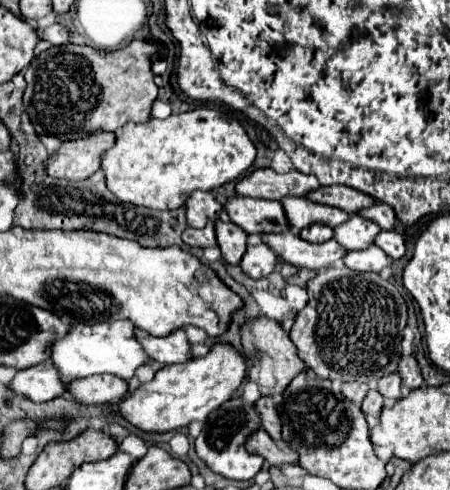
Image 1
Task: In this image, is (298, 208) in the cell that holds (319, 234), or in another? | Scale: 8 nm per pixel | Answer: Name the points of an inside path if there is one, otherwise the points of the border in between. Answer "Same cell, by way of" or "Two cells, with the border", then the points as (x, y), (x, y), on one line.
Two cells, with the border (298, 231), (305, 229), (307, 226), (316, 223), (321, 223), (322, 225), (327, 225), (328, 227), (333, 228)

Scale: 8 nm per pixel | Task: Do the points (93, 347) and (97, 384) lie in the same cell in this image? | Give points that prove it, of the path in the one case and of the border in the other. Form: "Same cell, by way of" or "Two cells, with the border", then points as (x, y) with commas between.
Two cells, with the border (67, 384), (72, 383), (76, 379), (101, 374), (115, 375), (116, 377), (129, 380)

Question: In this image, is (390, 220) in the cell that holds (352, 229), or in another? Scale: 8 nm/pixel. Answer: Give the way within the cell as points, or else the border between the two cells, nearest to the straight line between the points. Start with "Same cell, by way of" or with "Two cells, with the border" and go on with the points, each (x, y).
Two cells, with the border (356, 215), (363, 217), (363, 220), (373, 221), (376, 225), (379, 225), (379, 228), (381, 228), (381, 230)

